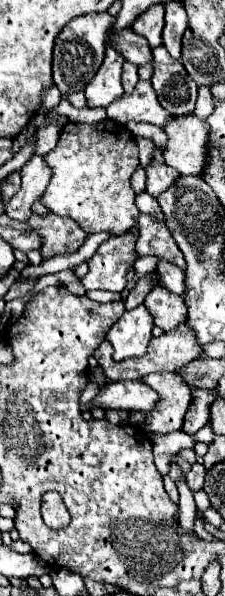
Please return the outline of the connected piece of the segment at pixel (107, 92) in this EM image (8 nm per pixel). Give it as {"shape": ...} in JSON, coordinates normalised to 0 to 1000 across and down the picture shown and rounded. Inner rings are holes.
{"shape":[[[480,70],[462,107],[444,111],[444,121],[400,134],[391,148],[373,151],[400,181],[418,181],[418,178],[471,181],[489,171],[507,171],[524,161],[551,158],[542,141],[533,141],[542,107],[551,107],[542,91],[507,81],[498,70]]]}

